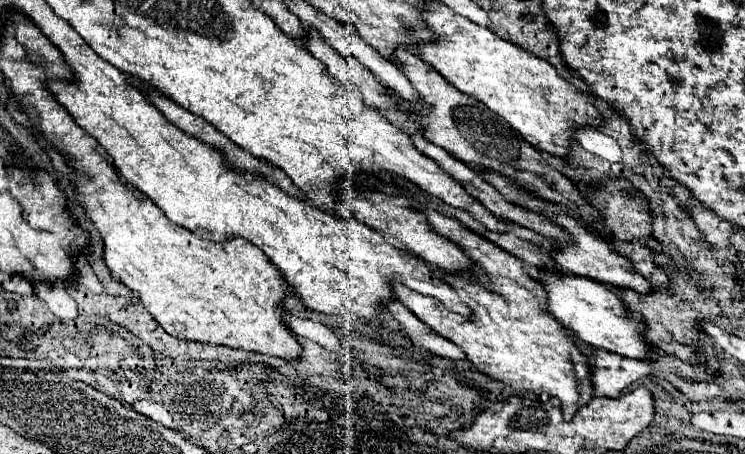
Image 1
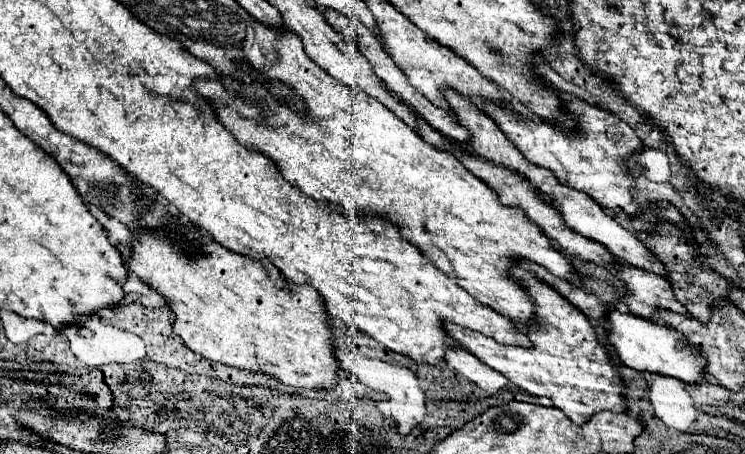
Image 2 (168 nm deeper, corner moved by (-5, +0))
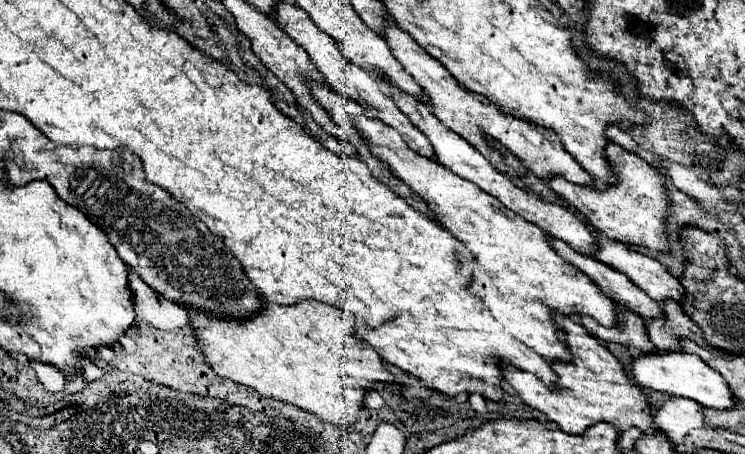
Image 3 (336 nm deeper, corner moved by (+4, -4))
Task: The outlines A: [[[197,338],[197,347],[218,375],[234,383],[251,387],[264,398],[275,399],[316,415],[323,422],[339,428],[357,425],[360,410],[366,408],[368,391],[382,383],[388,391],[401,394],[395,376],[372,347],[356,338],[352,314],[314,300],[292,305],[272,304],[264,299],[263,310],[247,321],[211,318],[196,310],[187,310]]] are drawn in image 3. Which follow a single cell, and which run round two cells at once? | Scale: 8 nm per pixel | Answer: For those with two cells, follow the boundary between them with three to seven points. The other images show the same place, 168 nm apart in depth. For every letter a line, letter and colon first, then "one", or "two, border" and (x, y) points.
A: one

